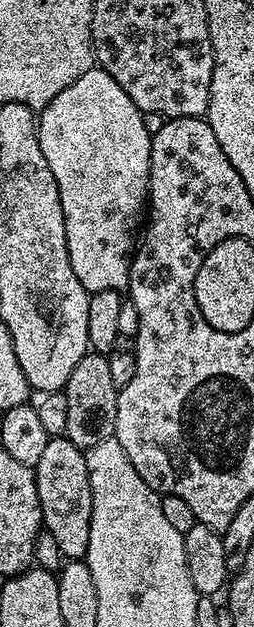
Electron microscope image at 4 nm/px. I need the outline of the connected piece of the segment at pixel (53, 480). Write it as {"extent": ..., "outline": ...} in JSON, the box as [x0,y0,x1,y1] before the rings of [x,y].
{"extent":[32,436,92,559],"outline":[[[54,436],[32,469],[36,492],[40,496],[43,527],[52,532],[63,559],[85,559],[88,552],[88,532],[92,528],[92,488],[85,453],[64,436]]]}

